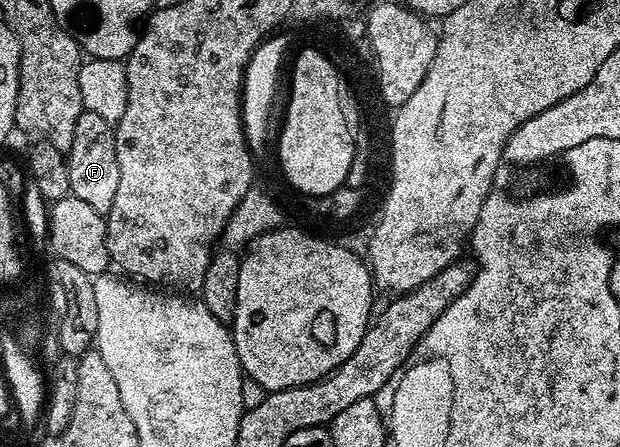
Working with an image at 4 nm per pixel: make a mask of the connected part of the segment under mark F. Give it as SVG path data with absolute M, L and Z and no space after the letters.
M82 111L75 123L71 147L67 151L67 175L69 192L83 199L83 203L95 207L103 215L111 211L115 191L119 191L119 159L117 158L117 134L114 126L103 115Z

